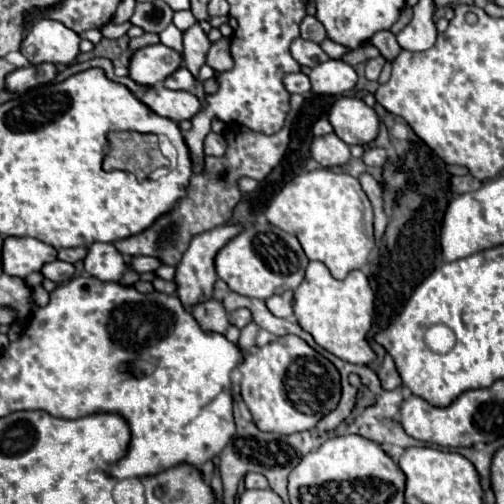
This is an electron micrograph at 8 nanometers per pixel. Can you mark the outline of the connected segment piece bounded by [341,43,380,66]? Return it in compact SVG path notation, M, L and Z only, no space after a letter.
M369 43L367 46L361 46L355 50L349 51L345 56L341 57L341 60L347 62L351 66L356 66L359 63L365 62L379 55L379 50Z

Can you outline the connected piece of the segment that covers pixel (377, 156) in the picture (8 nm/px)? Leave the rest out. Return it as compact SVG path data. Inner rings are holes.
M371 146L371 148L365 148L365 154L363 154L363 162L367 164L367 166L385 166L387 164L387 152L383 150L383 148L375 148L375 146Z

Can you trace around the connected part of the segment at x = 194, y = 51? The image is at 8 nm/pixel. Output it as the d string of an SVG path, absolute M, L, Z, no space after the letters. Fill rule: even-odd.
M195 24L183 32L183 56L185 56L185 66L189 68L191 74L195 74L195 76L199 74L201 64L205 64L209 46L211 46L211 42L207 40L207 36L199 24Z

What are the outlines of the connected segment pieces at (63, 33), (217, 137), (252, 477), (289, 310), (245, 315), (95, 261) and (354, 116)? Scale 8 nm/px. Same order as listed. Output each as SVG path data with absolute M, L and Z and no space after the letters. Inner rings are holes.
M37 20L21 42L21 54L31 64L73 62L79 54L79 34L57 20Z
M209 132L209 136L205 138L205 154L207 156L223 156L225 148L227 148L225 138L221 134Z
M249 472L245 476L245 488L267 488L269 482L263 474L255 474L255 472Z
M287 290L283 294L275 294L267 300L267 308L277 314L279 318L287 318L293 314L293 290Z
M239 308L239 310L235 310L235 312L231 314L231 322L233 322L235 326L239 326L239 328L247 326L247 324L251 322L251 310L249 310L249 308Z
M95 242L93 246L89 246L85 270L99 280L119 282L121 276L129 270L129 262L113 244Z
M339 98L329 110L329 122L345 144L371 144L379 134L379 116L359 98Z

